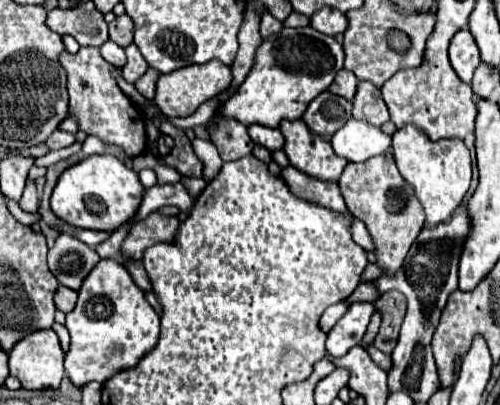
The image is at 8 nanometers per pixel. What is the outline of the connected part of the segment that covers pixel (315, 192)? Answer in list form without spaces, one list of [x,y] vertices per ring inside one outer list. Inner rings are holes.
[[[294,166],[284,168],[282,178],[288,182],[290,190],[296,192],[298,196],[312,200],[316,204],[334,208],[334,210],[344,210],[344,206],[342,206],[344,198],[340,194],[340,188],[338,188],[336,182],[324,182],[324,180],[310,178],[308,174],[296,170]]]

